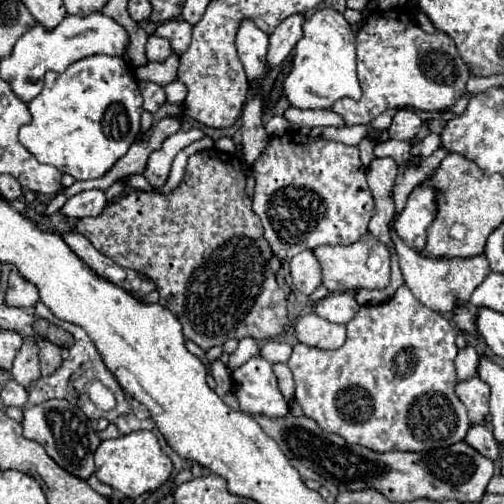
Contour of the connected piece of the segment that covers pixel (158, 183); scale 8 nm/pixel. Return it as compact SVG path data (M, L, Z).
M191 128L191 130L179 130L175 134L171 134L159 150L151 152L149 156L149 162L147 162L147 168L143 172L143 176L149 180L149 184L153 188L161 188L167 178L169 178L169 170L171 170L171 164L173 164L173 158L177 156L179 150L183 150L185 146L189 146L191 142L195 140L201 140L205 136L205 132L201 128Z

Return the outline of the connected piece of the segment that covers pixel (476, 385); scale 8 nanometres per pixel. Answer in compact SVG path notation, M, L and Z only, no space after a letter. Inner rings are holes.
M475 372L469 380L459 380L455 386L455 392L459 396L459 400L467 406L469 412L469 420L471 422L479 422L483 424L483 418L489 412L489 392L491 388L479 378L479 374Z

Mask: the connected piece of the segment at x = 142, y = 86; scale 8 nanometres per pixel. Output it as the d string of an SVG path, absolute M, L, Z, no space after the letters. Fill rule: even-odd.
M139 82L138 86L141 94L143 94L143 108L151 114L157 112L157 108L165 102L163 87L150 82Z

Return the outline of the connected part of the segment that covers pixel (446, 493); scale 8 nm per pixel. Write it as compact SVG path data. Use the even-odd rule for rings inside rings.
M253 416L255 422L277 442L283 454L299 464L311 468L327 482L335 480L339 490L363 490L375 488L385 494L391 502L409 502L417 498L429 498L435 502L459 500L459 502L481 502L485 488L493 476L493 462L479 454L465 442L457 442L447 448L429 452L373 452L363 446L351 446L337 434L329 434L307 416Z

